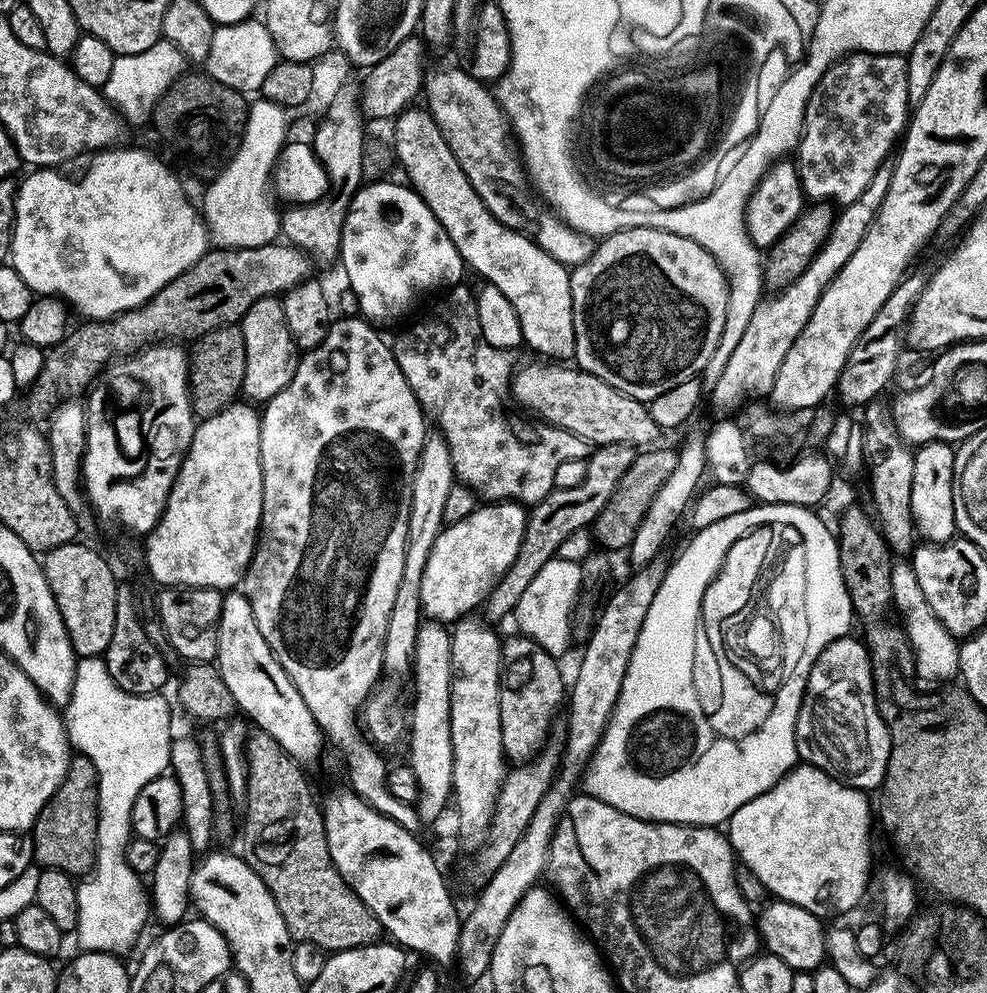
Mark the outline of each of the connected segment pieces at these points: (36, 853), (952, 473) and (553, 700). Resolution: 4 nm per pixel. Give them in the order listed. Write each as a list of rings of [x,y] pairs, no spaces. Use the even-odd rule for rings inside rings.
[[[73,755],[68,764],[68,773],[58,786],[58,790],[50,798],[50,802],[41,810],[36,819],[36,825],[30,829],[32,837],[32,854],[35,863],[41,869],[61,868],[69,874],[91,873],[96,863],[96,835],[98,834],[98,818],[100,817],[100,776],[96,773],[94,762],[89,756]]]
[[[943,442],[925,444],[919,449],[921,452],[914,457],[914,474],[910,495],[912,507],[910,509],[914,521],[914,528],[936,546],[944,546],[956,532],[956,512],[958,516],[958,468],[952,465],[953,445]]]
[[[539,653],[514,661],[504,674],[500,691],[503,748],[505,755],[515,763],[527,763],[535,759],[547,745],[548,730],[563,700],[566,700],[566,684],[558,665],[540,666]]]

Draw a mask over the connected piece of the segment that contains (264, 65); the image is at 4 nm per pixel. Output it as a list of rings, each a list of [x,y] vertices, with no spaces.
[[[249,18],[238,20],[235,24],[221,24],[213,27],[212,41],[206,61],[207,75],[217,84],[223,84],[241,93],[248,93],[250,88],[263,89],[266,74],[274,70],[278,63],[276,44],[268,33],[269,25],[263,19]]]

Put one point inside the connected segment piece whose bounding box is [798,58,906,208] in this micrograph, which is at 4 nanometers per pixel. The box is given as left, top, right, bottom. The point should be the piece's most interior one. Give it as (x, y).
(838, 163)

